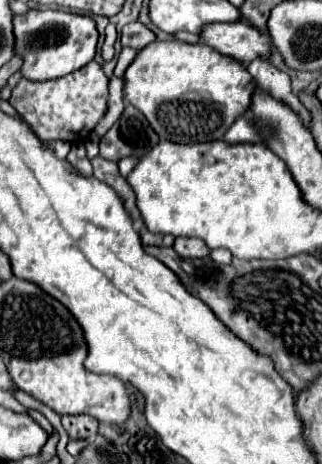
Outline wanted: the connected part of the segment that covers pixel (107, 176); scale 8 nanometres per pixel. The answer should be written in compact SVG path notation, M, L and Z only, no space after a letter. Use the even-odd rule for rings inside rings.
M94 157L92 159L92 167L94 167L94 177L102 183L106 183L108 187L112 187L118 197L124 201L124 207L128 211L128 215L132 215L134 221L140 221L140 211L136 209L136 199L134 199L134 191L130 189L128 181L118 173L118 165L114 161L102 159L102 157Z

